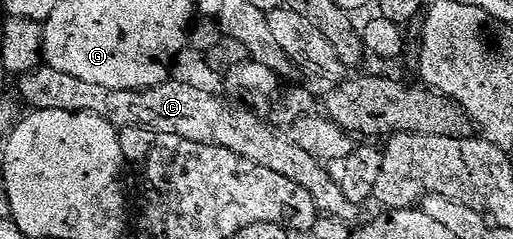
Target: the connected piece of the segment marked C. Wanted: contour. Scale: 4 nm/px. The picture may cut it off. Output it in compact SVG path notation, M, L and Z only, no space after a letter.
M38 63L34 69L20 74L16 78L17 93L29 104L30 110L50 109L51 111L75 111L99 115L107 119L118 130L123 127L143 127L160 133L174 133L183 139L191 139L208 145L227 147L259 167L267 167L278 175L285 175L303 187L317 204L324 216L338 217L346 223L353 223L359 212L359 206L351 203L343 195L342 184L336 176L328 173L326 166L317 161L303 147L291 143L284 133L277 132L268 120L260 121L249 109L240 109L237 105L228 105L220 101L213 93L200 89L197 85L188 85L185 81L160 81L146 89L120 89L103 87L100 83L86 83L75 75L55 71L55 67Z

